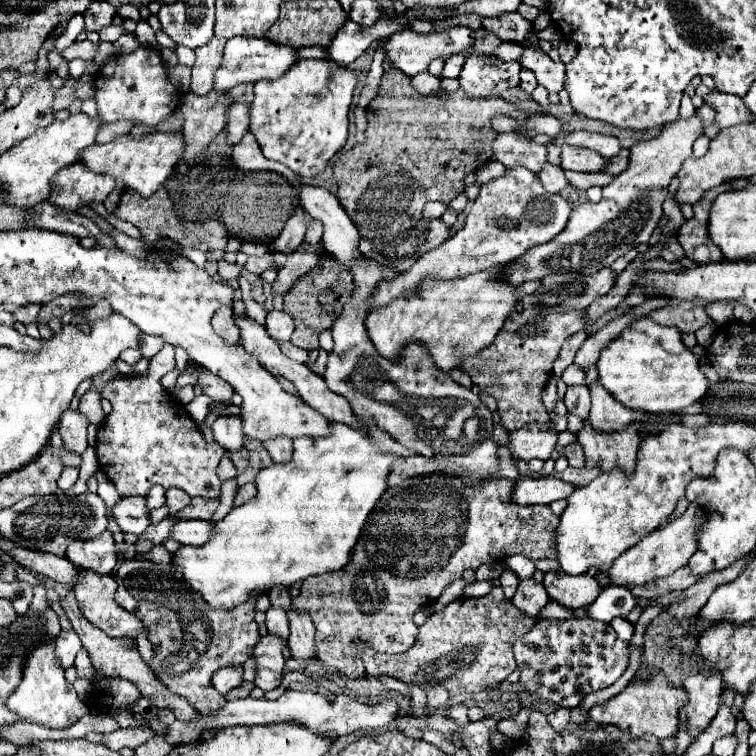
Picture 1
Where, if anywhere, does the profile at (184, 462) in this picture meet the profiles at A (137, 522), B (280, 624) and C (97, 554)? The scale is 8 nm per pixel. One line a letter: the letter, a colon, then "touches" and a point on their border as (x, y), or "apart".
A: touches (133, 496)
B: apart
C: apart

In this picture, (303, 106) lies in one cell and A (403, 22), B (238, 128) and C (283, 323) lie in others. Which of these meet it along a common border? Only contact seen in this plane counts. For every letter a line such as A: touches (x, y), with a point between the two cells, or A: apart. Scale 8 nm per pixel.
A: touches (335, 63)
B: touches (248, 116)
C: apart

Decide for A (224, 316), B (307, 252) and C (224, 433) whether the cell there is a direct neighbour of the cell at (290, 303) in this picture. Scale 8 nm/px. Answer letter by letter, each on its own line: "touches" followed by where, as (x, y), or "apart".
A: apart
B: touches (303, 274)
C: apart

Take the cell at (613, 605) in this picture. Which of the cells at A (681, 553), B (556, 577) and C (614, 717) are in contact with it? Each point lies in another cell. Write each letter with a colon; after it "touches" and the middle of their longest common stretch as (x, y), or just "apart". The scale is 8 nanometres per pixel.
A: touches (619, 586)
B: touches (597, 596)
C: apart

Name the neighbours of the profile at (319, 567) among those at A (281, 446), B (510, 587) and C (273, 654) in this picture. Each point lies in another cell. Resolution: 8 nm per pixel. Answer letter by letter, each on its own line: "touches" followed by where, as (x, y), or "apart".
A: touches (291, 458)
B: apart
C: apart

